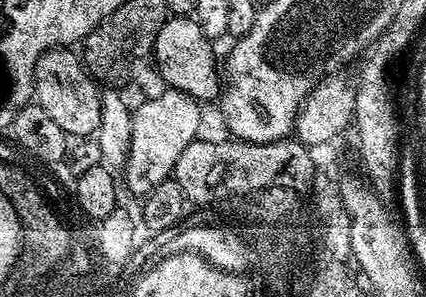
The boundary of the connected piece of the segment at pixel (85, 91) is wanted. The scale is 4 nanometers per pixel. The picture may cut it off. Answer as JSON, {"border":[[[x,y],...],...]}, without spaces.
{"border":[[[67,45],[51,47],[35,66],[33,99],[53,117],[68,137],[91,137],[96,134],[101,119],[100,92],[91,82],[92,76],[78,50]]]}

